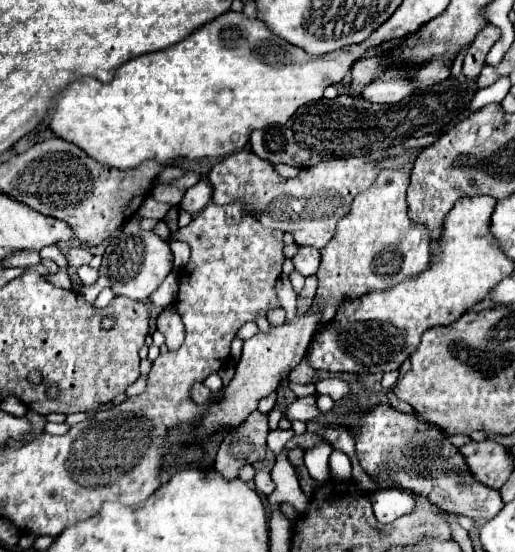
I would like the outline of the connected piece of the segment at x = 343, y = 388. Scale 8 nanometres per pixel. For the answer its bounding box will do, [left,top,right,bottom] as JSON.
[315,377,350,402]

